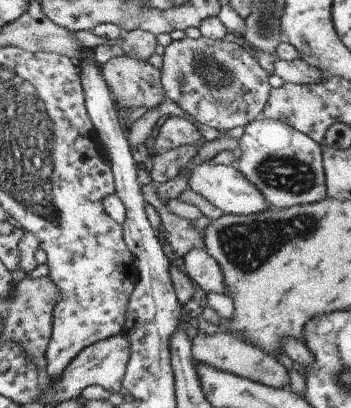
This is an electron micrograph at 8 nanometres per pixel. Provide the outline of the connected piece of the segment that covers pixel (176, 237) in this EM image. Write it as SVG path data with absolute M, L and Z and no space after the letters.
M158 182L151 183L141 187L141 196L145 203L150 204L158 214L162 228L164 228L164 237L170 248L174 251L174 257L184 257L193 247L201 245L202 234L195 230L191 222L184 218L175 216L166 209L165 204L159 202L156 194Z

